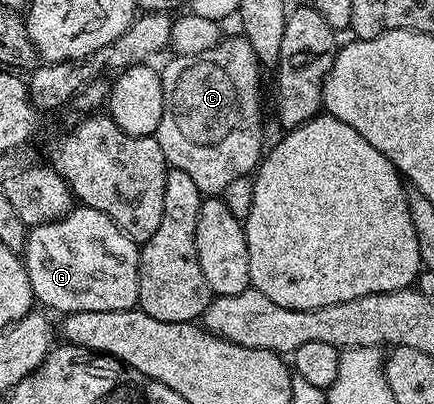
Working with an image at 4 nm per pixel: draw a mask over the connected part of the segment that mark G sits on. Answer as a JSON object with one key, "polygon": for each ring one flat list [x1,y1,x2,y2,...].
{"polygon":[[74,207,69,210,68,215,61,217,58,221,34,225,28,230,25,243,25,252,23,254,25,270,31,279,31,291,38,302,46,305,46,310,54,309,60,315,78,313,79,311,127,311,128,309,138,308,137,296,139,295,139,263,141,262,141,250,138,242,133,241,127,234,116,225,110,217,103,215,103,211,86,209,84,207]]}

